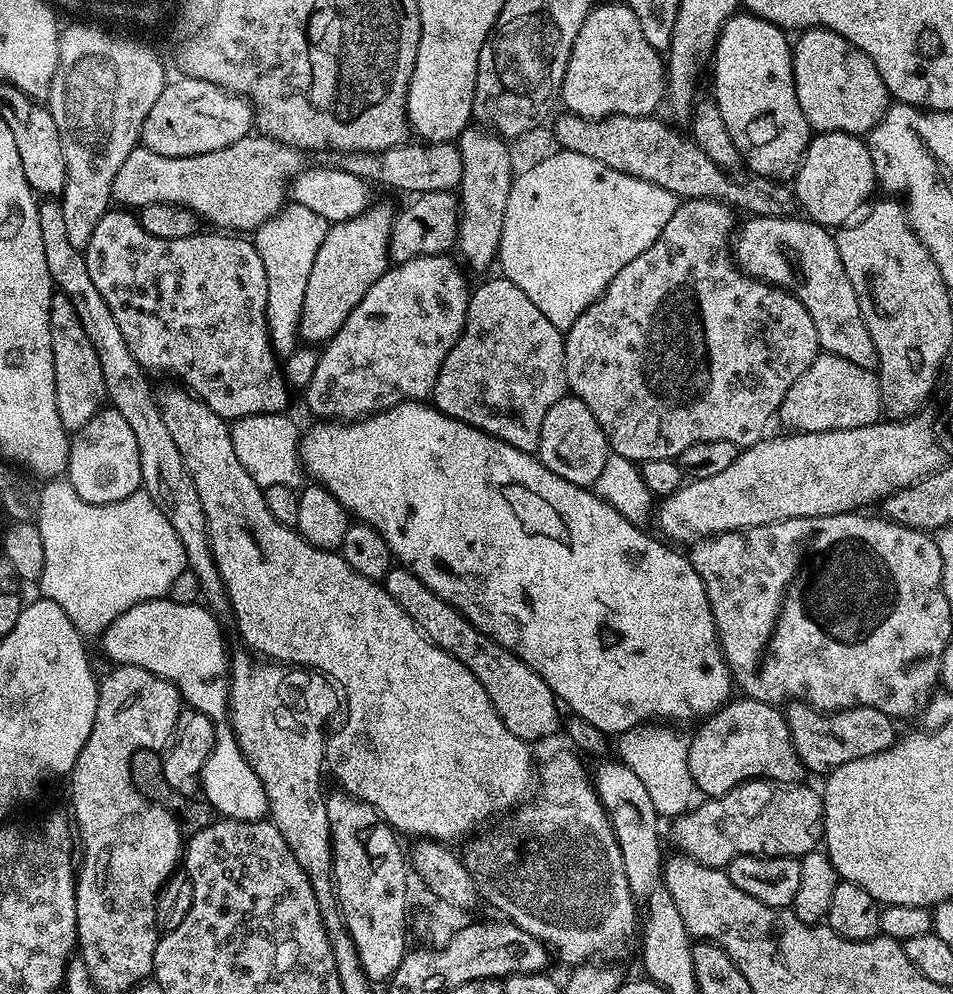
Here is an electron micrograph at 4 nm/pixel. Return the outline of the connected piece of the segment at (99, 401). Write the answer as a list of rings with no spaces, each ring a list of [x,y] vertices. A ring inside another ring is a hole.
[[[56,294],[50,302],[50,338],[54,354],[54,386],[58,402],[58,418],[62,418],[62,426],[69,433],[75,434],[79,428],[86,426],[94,414],[105,407],[108,391],[102,378],[102,366],[98,366],[98,354],[94,354],[94,346],[90,346],[90,338],[86,338],[86,330],[82,330],[82,322],[78,322],[78,314],[74,314],[74,305],[70,298]]]

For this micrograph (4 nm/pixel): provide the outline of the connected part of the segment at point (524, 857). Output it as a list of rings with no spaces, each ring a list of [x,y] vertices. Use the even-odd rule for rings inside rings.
[[[560,752],[552,756],[544,765],[538,768],[538,787],[535,789],[536,804],[524,802],[519,805],[507,817],[508,825],[501,830],[500,836],[477,835],[472,845],[465,852],[462,852],[463,864],[471,874],[476,883],[479,895],[485,900],[488,899],[497,908],[501,917],[507,918],[511,923],[518,925],[526,934],[538,938],[542,943],[548,945],[549,949],[555,950],[554,956],[567,966],[579,966],[596,958],[599,952],[624,952],[628,948],[628,939],[632,931],[638,928],[638,905],[632,898],[630,882],[626,882],[626,866],[622,864],[622,850],[618,846],[618,838],[614,838],[614,830],[606,810],[596,793],[596,786],[593,777],[584,769],[584,764],[579,760],[579,755],[571,756],[568,752]]]

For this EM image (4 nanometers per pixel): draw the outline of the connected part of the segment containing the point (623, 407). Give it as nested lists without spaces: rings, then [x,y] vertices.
[[[685,199],[685,200],[684,200],[684,201],[683,201],[683,202],[680,202],[680,203],[677,203],[677,206],[676,206],[676,209],[675,209],[675,210],[674,210],[674,218],[670,218],[670,222],[666,222],[666,226],[665,226],[665,227],[664,227],[664,229],[663,229],[663,230],[662,230],[662,234],[661,234],[661,235],[660,235],[660,237],[658,237],[658,239],[656,239],[656,240],[655,240],[655,241],[654,241],[654,243],[652,243],[652,245],[650,245],[650,246],[649,246],[649,247],[648,247],[648,249],[647,249],[647,250],[646,250],[646,251],[645,251],[645,252],[643,252],[643,253],[642,253],[642,254],[638,254],[638,258],[634,258],[634,262],[630,262],[630,263],[629,263],[629,264],[627,264],[627,265],[626,265],[626,266],[622,266],[622,270],[618,270],[618,274],[614,274],[614,278],[613,278],[613,279],[612,279],[612,281],[611,281],[611,282],[610,282],[610,286],[609,286],[609,287],[608,287],[608,289],[606,289],[606,291],[605,291],[605,292],[603,292],[603,294],[601,294],[601,296],[600,296],[600,298],[599,298],[599,299],[598,299],[598,300],[595,300],[595,302],[594,302],[594,303],[593,303],[593,304],[592,304],[592,305],[591,305],[591,306],[590,306],[590,307],[589,307],[589,308],[587,308],[587,309],[586,309],[586,310],[582,310],[582,314],[578,314],[578,318],[577,318],[577,319],[576,319],[576,321],[575,321],[575,322],[574,322],[574,326],[570,326],[570,327],[569,327],[569,328],[567,328],[567,330],[566,330],[566,335],[565,335],[565,337],[564,337],[564,379],[565,379],[565,381],[566,381],[566,384],[567,384],[567,387],[568,387],[568,388],[569,388],[569,389],[570,389],[570,392],[571,392],[571,395],[573,395],[573,396],[576,396],[576,397],[577,397],[577,398],[579,398],[579,399],[580,399],[580,400],[581,400],[581,401],[582,401],[582,402],[586,402],[586,406],[590,406],[590,414],[594,414],[594,418],[595,418],[595,419],[596,419],[596,421],[597,421],[597,422],[598,422],[598,423],[599,423],[599,424],[600,424],[600,425],[601,425],[601,426],[602,426],[602,430],[603,430],[603,431],[604,431],[604,433],[605,433],[605,434],[606,434],[606,438],[607,438],[607,439],[608,439],[608,447],[609,447],[609,449],[611,449],[611,451],[612,451],[612,452],[613,452],[613,453],[616,453],[616,454],[618,454],[618,455],[621,455],[621,456],[622,456],[622,458],[626,458],[626,459],[628,459],[628,460],[630,460],[630,461],[633,461],[633,462],[643,462],[643,461],[645,461],[645,460],[676,460],[676,459],[677,459],[677,458],[678,458],[678,457],[679,457],[679,456],[680,456],[680,455],[682,455],[682,454],[683,454],[683,453],[684,453],[684,451],[685,451],[685,450],[686,450],[686,449],[688,449],[688,448],[689,448],[689,447],[690,447],[690,446],[694,446],[694,445],[695,445],[695,444],[697,444],[697,443],[698,443],[698,442],[718,442],[718,441],[719,441],[719,440],[725,440],[725,441],[726,441],[726,442],[734,442],[734,443],[735,443],[735,444],[736,444],[736,447],[737,447],[737,449],[740,449],[740,450],[743,450],[743,449],[745,449],[745,448],[748,448],[748,447],[750,447],[750,445],[751,445],[751,444],[756,444],[756,443],[757,443],[757,442],[759,442],[759,440],[763,440],[763,439],[765,439],[765,436],[766,436],[766,431],[765,431],[765,432],[764,432],[764,427],[766,427],[766,426],[767,426],[767,424],[768,424],[768,423],[770,423],[770,422],[771,422],[771,420],[774,420],[774,417],[775,417],[775,416],[776,416],[776,415],[777,415],[777,412],[778,412],[778,409],[779,409],[779,407],[780,407],[780,403],[781,403],[781,402],[782,402],[782,398],[786,398],[786,390],[790,390],[790,386],[794,386],[794,382],[798,382],[798,378],[802,378],[802,374],[803,374],[803,373],[804,373],[804,372],[805,372],[805,371],[806,371],[806,369],[807,369],[807,368],[808,368],[808,367],[809,367],[809,366],[810,366],[810,362],[814,362],[814,358],[815,358],[815,357],[816,357],[816,356],[818,356],[818,355],[820,355],[820,353],[821,353],[821,351],[822,351],[822,349],[821,349],[821,346],[820,346],[820,343],[819,343],[819,342],[818,342],[818,330],[814,330],[814,318],[810,318],[810,314],[809,314],[809,313],[808,313],[808,311],[807,311],[807,310],[806,310],[806,306],[802,306],[802,302],[801,302],[801,301],[800,301],[800,299],[798,299],[798,298],[797,298],[797,296],[794,296],[794,295],[792,295],[792,293],[791,293],[791,292],[786,292],[786,291],[784,291],[784,289],[783,289],[783,288],[777,288],[777,287],[776,287],[776,285],[775,285],[775,284],[770,284],[770,283],[768,283],[768,281],[766,281],[766,280],[757,280],[757,279],[756,279],[756,277],[754,277],[754,276],[750,276],[750,275],[748,275],[748,273],[747,273],[747,272],[745,272],[745,271],[743,271],[743,270],[741,270],[741,269],[740,269],[740,268],[739,268],[739,267],[737,267],[737,265],[736,265],[736,264],[735,264],[735,263],[734,263],[734,252],[733,252],[733,249],[732,249],[732,248],[731,248],[731,247],[730,247],[730,241],[731,241],[731,240],[732,240],[732,239],[733,239],[733,236],[734,236],[734,224],[733,224],[733,228],[732,228],[732,214],[734,214],[734,212],[733,212],[733,209],[732,209],[732,208],[731,208],[731,207],[729,207],[729,205],[728,205],[728,204],[726,204],[726,203],[724,203],[724,202],[723,202],[723,201],[721,201],[721,200],[716,200],[716,199]]]

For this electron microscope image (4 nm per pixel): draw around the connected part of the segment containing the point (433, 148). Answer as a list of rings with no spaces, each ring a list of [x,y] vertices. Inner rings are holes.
[[[405,142],[381,152],[350,152],[343,157],[342,167],[358,174],[369,185],[385,184],[407,194],[421,192],[450,192],[459,189],[462,178],[462,154],[455,143],[429,144]]]

